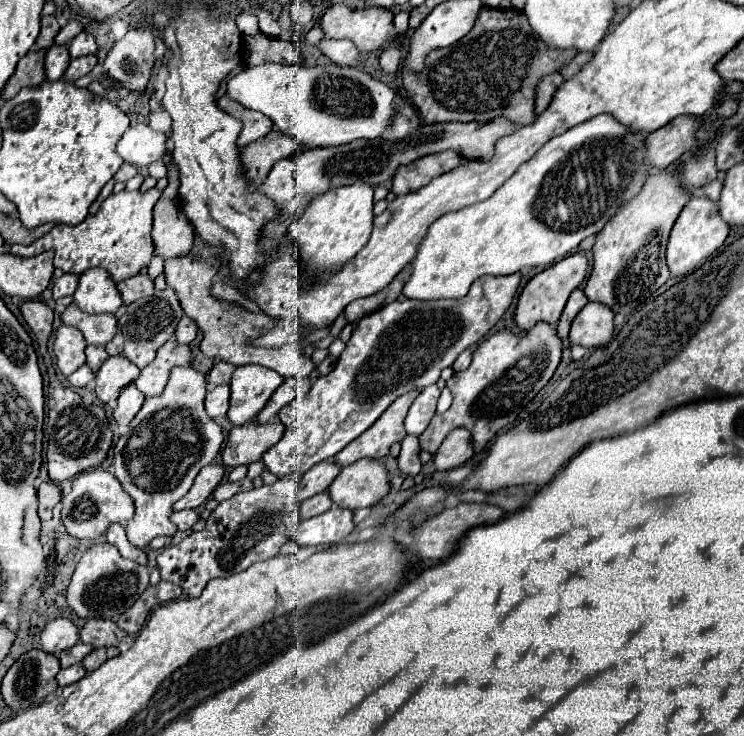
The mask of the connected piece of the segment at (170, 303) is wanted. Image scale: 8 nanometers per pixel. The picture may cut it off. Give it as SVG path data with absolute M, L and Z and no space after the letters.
M173 288L157 290L153 296L139 298L133 304L129 304L127 310L125 310L125 314L119 318L119 324L117 324L119 332L125 338L125 348L123 348L125 356L133 364L137 364L137 368L145 368L155 358L157 348L161 344L165 344L173 336L175 326L181 320L181 316L183 316L183 310L179 306L179 300L175 296Z

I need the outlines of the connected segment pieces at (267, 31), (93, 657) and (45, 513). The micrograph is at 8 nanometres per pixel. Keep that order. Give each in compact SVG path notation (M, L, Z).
M259 10L259 12L257 12L257 18L259 18L259 28L261 28L261 32L263 32L265 36L277 38L277 36L281 34L279 22L275 22L267 10Z
M109 646L109 648L95 648L89 656L85 656L83 658L83 666L85 666L85 670L87 672L93 672L95 668L99 668L105 660L109 660L109 658L113 658L113 656L117 656L119 654L119 650L115 648L115 646Z
M41 484L37 490L39 496L39 518L49 520L53 516L53 508L61 502L61 490L57 484Z

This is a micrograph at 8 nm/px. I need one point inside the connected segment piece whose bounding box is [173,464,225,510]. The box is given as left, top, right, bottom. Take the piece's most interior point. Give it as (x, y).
(207, 480)

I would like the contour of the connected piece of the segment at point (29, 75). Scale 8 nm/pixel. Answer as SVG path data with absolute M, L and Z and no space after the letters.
M29 50L17 64L15 74L7 80L3 92L1 92L1 100L9 100L13 98L21 88L25 86L37 86L41 82L45 82L45 70L43 70L43 60L45 60L45 50Z

